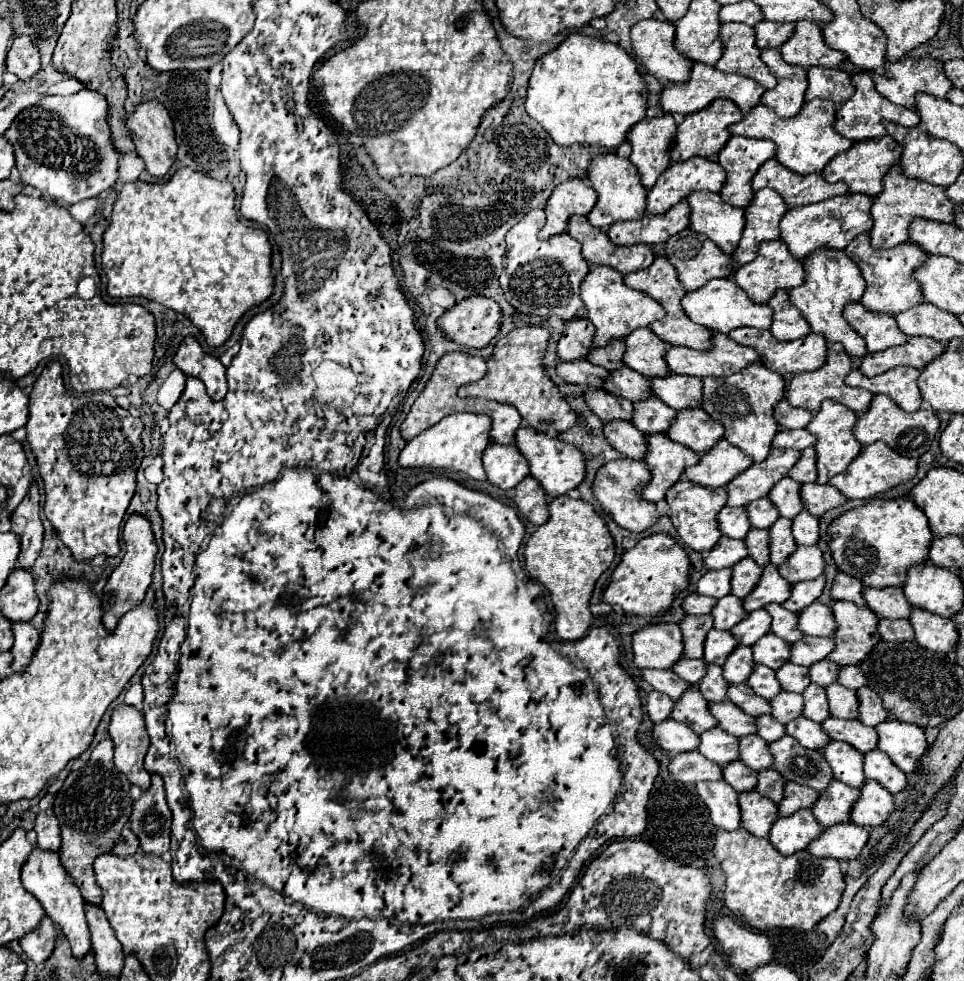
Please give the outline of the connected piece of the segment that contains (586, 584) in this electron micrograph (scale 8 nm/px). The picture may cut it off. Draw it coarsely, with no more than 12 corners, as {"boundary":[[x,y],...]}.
{"boundary":[[558,496],[526,570],[562,640],[592,628],[590,598],[616,546],[584,500]]}

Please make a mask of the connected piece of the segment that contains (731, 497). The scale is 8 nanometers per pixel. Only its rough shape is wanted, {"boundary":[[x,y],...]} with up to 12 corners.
{"boundary":[[772,448],[728,490],[728,506],[748,506],[768,496],[802,456]]}

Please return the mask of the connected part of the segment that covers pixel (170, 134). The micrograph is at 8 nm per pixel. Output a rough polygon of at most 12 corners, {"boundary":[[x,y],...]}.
{"boundary":[[158,100],[138,104],[126,124],[152,176],[174,164],[178,144]]}

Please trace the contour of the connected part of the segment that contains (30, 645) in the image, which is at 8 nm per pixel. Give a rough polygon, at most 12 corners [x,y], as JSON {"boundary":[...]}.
{"boundary":[[14,622],[14,664],[22,672],[30,664],[40,632],[28,622]]}

